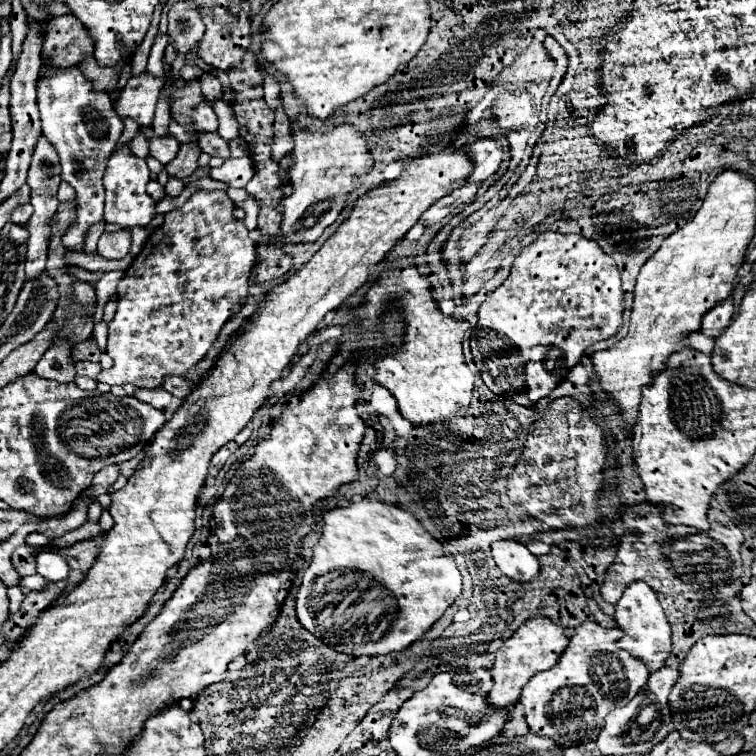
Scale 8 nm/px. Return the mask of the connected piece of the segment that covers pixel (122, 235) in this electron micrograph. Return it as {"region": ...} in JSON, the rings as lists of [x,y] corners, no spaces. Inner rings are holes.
{"region":[[[119,230],[119,232],[105,232],[99,238],[99,254],[107,260],[119,260],[125,254],[129,254],[131,248],[131,232]]]}

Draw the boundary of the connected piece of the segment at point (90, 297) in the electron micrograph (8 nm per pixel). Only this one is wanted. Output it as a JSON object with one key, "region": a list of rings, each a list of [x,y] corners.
{"region":[[[77,282],[75,284],[75,302],[85,304],[95,300],[95,286],[91,282]]]}

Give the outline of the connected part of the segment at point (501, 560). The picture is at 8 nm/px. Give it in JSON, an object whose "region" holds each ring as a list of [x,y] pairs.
{"region":[[[507,542],[493,548],[493,558],[497,566],[517,582],[531,582],[539,574],[537,556],[533,556],[527,546],[519,542]]]}

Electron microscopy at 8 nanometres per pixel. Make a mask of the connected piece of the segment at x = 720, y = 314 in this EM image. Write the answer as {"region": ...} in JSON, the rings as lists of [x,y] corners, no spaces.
{"region":[[[727,298],[725,302],[717,304],[709,314],[705,314],[703,318],[703,324],[701,324],[701,332],[705,336],[711,336],[711,338],[717,338],[731,322],[733,318],[733,300]]]}

